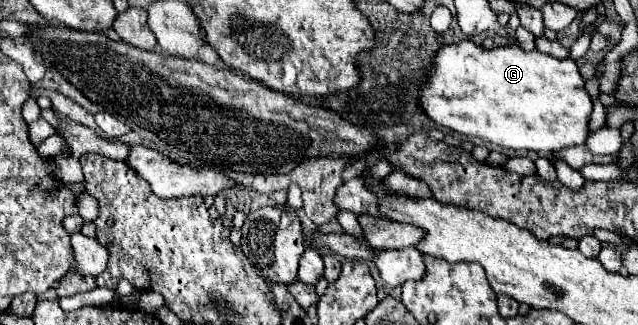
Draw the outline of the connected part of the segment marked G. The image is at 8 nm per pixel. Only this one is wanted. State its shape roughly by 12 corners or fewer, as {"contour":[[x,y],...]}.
{"contour":[[469,39],[439,49],[419,105],[517,151],[585,145],[573,59]]}

